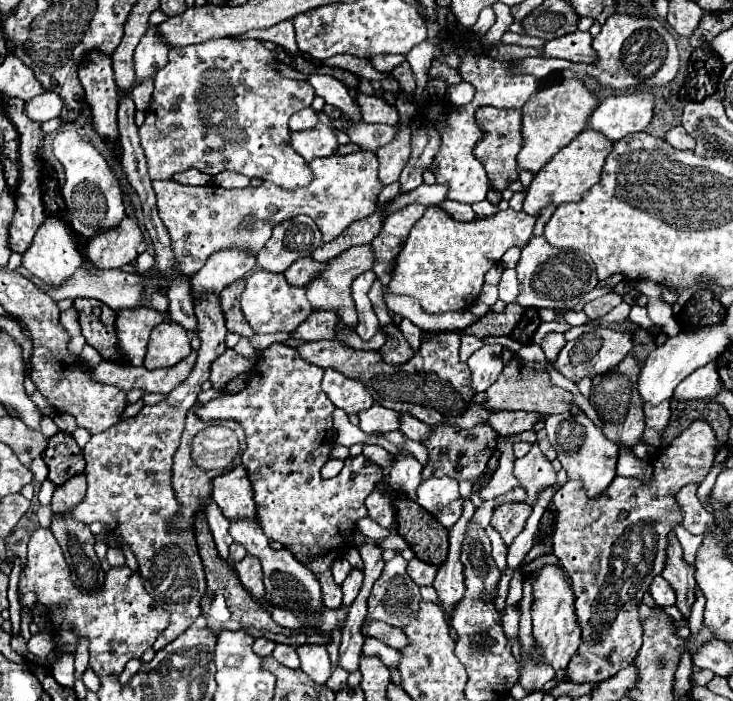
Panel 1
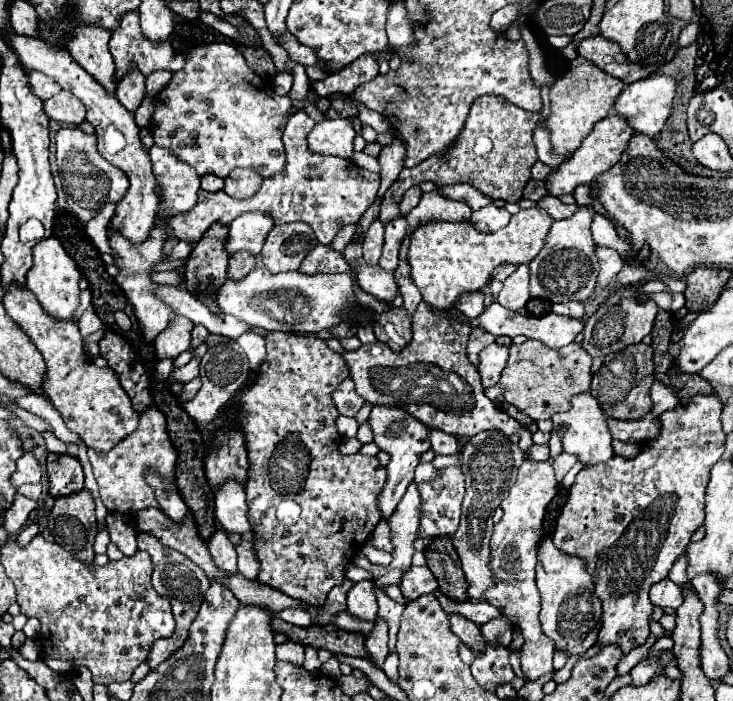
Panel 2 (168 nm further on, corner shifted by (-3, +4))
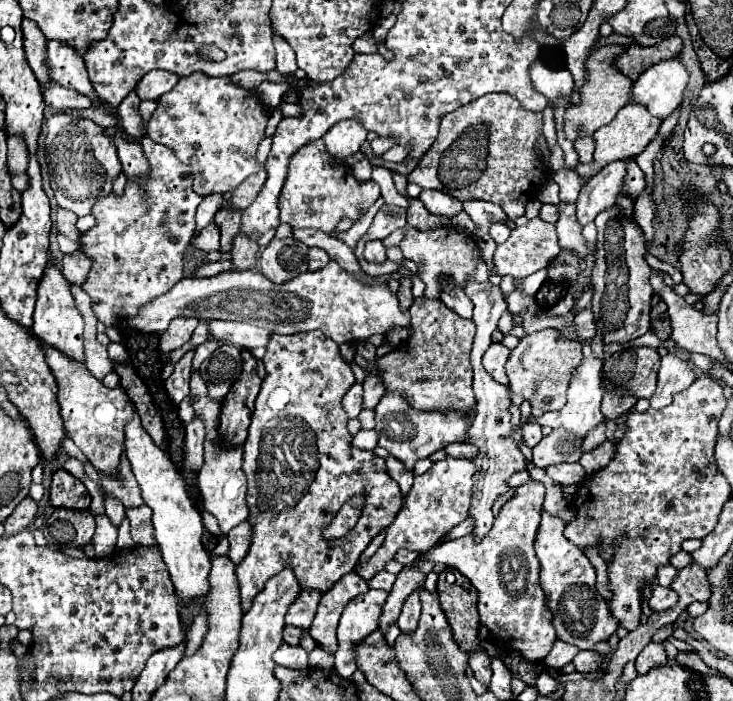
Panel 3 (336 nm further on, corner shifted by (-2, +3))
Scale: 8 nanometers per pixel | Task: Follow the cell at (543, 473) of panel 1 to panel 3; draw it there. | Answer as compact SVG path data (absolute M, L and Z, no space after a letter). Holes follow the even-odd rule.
M532 480L516 488L516 496L502 506L500 514L494 518L492 530L484 538L476 542L474 536L468 534L464 538L438 544L424 554L432 562L440 562L470 580L478 590L480 622L488 628L492 640L520 652L526 662L542 662L556 642L552 614L540 588L540 564L534 552L544 494L544 486Z

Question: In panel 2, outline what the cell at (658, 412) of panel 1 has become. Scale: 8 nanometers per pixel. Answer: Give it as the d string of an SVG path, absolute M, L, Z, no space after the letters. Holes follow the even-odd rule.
M659 381L653 383L653 387L651 387L651 401L653 401L653 411L651 411L653 417L659 417L661 413L671 411L671 409L675 409L679 405L677 395Z

